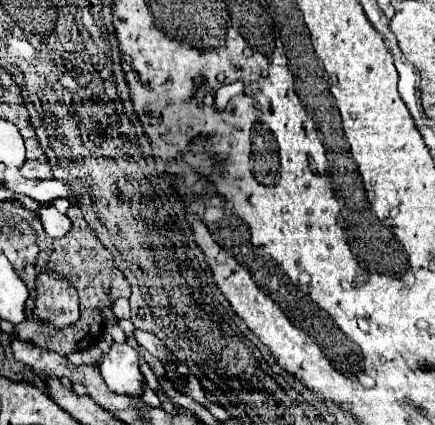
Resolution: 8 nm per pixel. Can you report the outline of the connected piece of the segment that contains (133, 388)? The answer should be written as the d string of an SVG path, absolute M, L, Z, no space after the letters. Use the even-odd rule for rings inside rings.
M111 343L109 353L101 359L101 375L107 387L115 393L127 393L137 397L141 393L139 355L127 343Z

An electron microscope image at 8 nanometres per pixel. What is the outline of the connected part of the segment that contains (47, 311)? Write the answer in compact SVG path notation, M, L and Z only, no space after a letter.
M43 271L35 281L35 307L33 315L37 321L67 327L79 319L79 301L77 291L69 293L71 281L65 277L57 277L53 271Z

